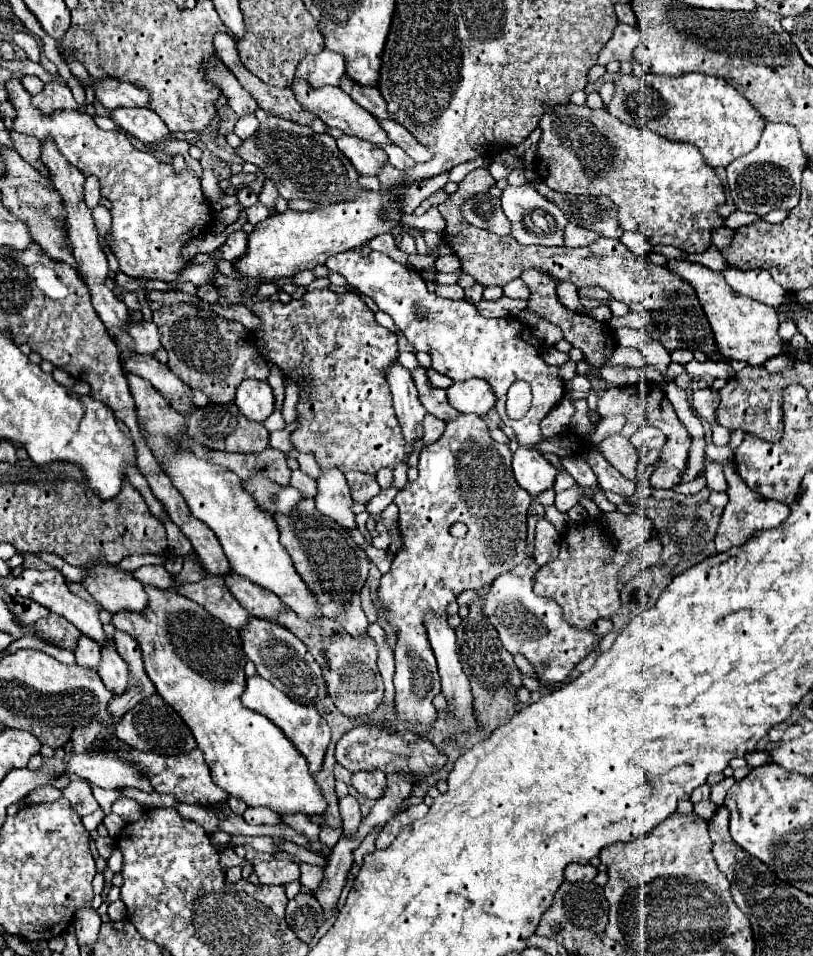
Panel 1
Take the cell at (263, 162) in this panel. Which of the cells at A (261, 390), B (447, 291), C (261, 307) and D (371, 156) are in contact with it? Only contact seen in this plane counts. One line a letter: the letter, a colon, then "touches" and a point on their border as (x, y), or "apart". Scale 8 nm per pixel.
A: apart
B: apart
C: apart
D: touches (347, 158)

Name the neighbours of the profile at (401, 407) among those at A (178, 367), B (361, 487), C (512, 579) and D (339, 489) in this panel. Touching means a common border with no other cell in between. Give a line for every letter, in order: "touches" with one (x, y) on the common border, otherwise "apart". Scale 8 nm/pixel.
A: apart
B: apart
C: apart
D: apart

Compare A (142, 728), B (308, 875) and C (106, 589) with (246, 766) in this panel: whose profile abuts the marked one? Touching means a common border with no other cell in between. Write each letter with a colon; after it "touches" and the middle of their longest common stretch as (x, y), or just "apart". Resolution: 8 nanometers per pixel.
A: touches (180, 717)
B: apart
C: touches (140, 612)

